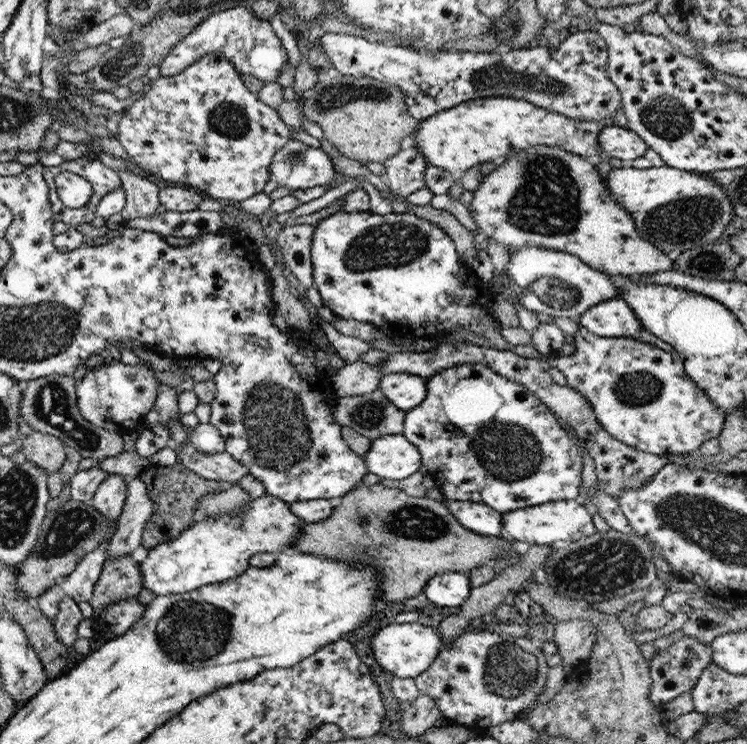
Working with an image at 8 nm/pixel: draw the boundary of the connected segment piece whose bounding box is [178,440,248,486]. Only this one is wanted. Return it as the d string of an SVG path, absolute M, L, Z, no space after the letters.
M190 441L182 445L182 451L178 453L179 462L191 472L198 474L201 478L221 482L232 486L239 484L244 476L248 475L244 464L230 457L230 454L222 452L216 455L204 455L198 453Z

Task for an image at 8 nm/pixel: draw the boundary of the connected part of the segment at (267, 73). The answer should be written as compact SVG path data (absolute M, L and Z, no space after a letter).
M237 7L216 12L192 30L159 64L161 76L176 76L188 65L194 64L201 56L219 52L227 57L240 75L250 75L264 81L276 81L280 73L288 67L288 53L274 33L270 21L258 19L250 7Z

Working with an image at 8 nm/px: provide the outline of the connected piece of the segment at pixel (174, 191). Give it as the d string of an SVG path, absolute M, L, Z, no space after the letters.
M178 184L161 185L158 198L161 206L174 212L190 212L198 208L198 204L206 198L204 192L197 188L179 186Z

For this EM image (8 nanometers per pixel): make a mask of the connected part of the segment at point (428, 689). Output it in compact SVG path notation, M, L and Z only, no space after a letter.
M473 626L460 636L456 635L452 644L444 645L431 666L415 676L415 683L420 694L434 699L441 715L451 724L488 728L520 718L523 710L540 698L550 669L546 663L548 657L542 652L540 643L528 640L527 637L479 631Z

